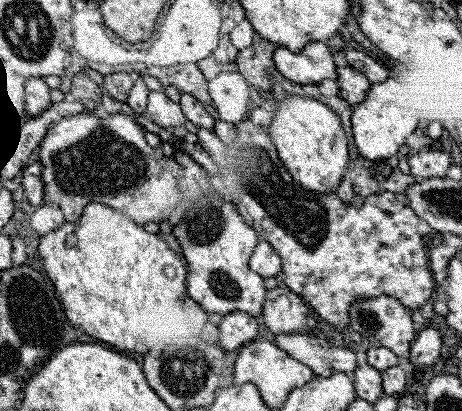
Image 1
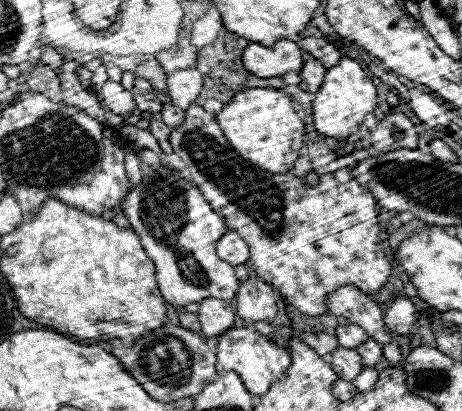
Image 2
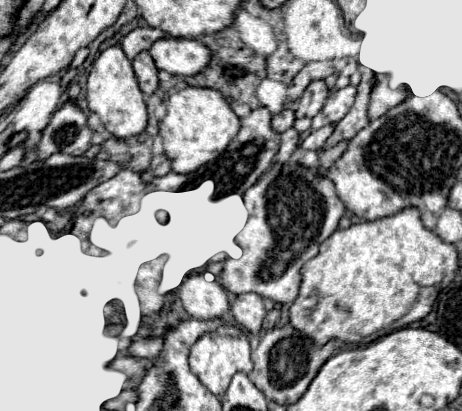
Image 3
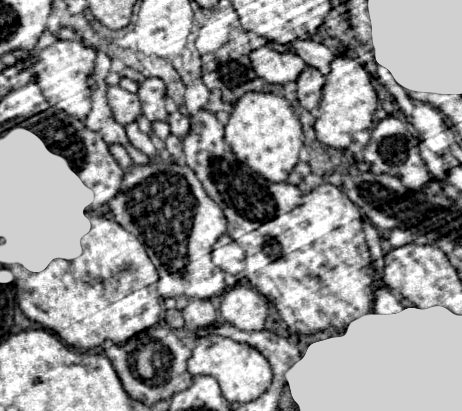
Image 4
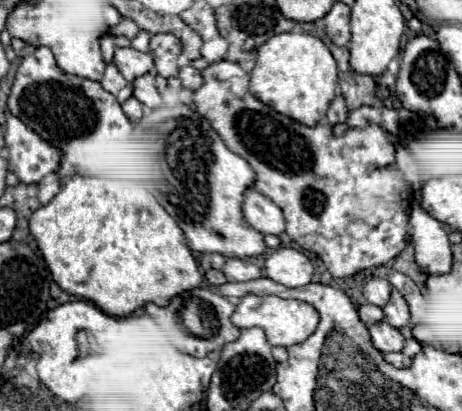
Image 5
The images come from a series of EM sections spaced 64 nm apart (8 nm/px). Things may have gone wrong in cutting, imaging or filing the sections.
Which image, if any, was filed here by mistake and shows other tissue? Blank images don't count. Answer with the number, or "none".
none

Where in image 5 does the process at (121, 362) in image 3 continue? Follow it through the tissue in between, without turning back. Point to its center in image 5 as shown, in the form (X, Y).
(384, 337)

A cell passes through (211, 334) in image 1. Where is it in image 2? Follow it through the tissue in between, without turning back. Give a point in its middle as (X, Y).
(190, 321)

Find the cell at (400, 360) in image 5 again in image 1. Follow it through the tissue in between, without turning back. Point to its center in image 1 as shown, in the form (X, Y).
(359, 410)

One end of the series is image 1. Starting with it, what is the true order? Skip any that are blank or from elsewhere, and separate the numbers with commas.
1, 2, 3, 4, 5

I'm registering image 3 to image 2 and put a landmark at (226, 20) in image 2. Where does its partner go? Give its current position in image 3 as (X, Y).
(231, 23)

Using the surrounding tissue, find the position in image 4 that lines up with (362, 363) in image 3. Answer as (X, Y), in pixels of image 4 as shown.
(74, 368)

